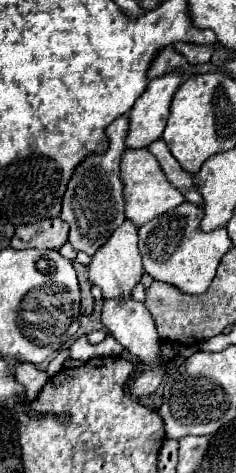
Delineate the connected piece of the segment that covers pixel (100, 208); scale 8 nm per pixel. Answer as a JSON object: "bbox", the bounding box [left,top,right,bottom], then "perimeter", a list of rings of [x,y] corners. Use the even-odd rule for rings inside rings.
{"bbox":[62,116,128,256],"perimeter":[[[128,116],[116,118],[108,130],[110,146],[104,154],[92,154],[88,156],[74,172],[68,190],[62,200],[62,214],[70,224],[70,238],[68,242],[76,252],[86,252],[88,256],[94,256],[100,246],[108,242],[112,232],[126,220],[124,216],[124,182],[120,180],[120,156],[126,150],[124,140],[128,134]]]}

